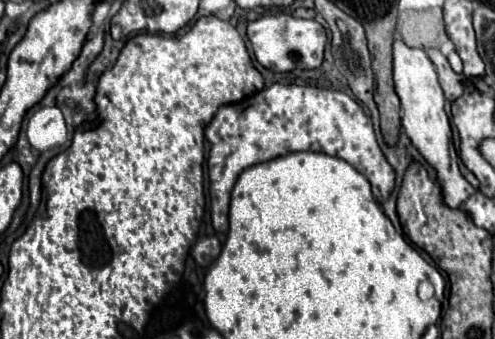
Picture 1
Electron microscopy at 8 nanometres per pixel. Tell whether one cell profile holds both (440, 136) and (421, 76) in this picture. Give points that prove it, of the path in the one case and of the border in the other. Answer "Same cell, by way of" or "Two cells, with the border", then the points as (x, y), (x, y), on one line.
Same cell, by way of (423, 126)

